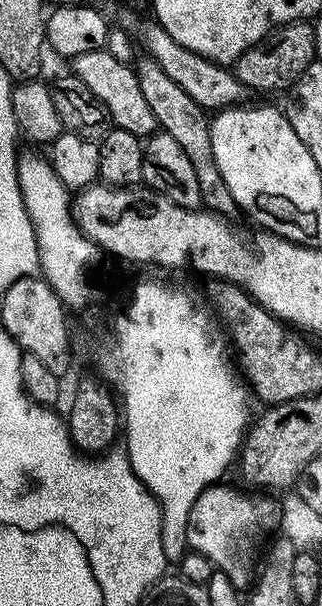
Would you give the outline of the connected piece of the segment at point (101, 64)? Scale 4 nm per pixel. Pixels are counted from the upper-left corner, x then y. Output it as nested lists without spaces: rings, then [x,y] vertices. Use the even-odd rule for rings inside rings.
[[[104,48],[73,58],[72,65],[73,76],[81,80],[84,87],[88,87],[92,95],[107,108],[111,122],[117,128],[143,139],[158,129],[157,119],[152,115],[148,103],[144,103],[144,91],[140,91],[137,72],[129,64],[116,59]]]

